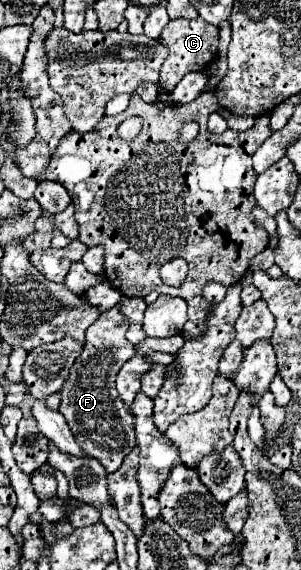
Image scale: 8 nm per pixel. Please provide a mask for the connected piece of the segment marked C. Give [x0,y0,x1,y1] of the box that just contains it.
[158,16,218,94]

